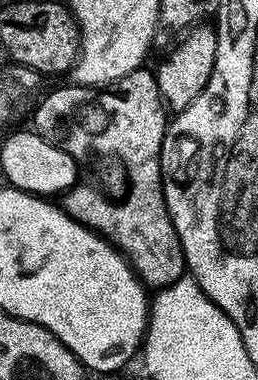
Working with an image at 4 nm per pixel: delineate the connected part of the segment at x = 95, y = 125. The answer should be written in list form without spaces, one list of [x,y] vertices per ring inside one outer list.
[[[142,69],[124,80],[123,85],[116,89],[102,90],[101,93],[98,99],[93,99],[94,92],[88,86],[61,87],[58,91],[51,92],[41,103],[41,115],[45,118],[45,138],[63,145],[77,164],[90,171],[89,183],[78,182],[64,196],[63,210],[77,223],[97,232],[102,239],[108,239],[133,264],[133,270],[146,288],[170,287],[186,278],[187,264],[179,233],[167,209],[165,185],[161,182],[161,143],[167,136],[167,108],[161,102],[156,74],[152,70]]]

